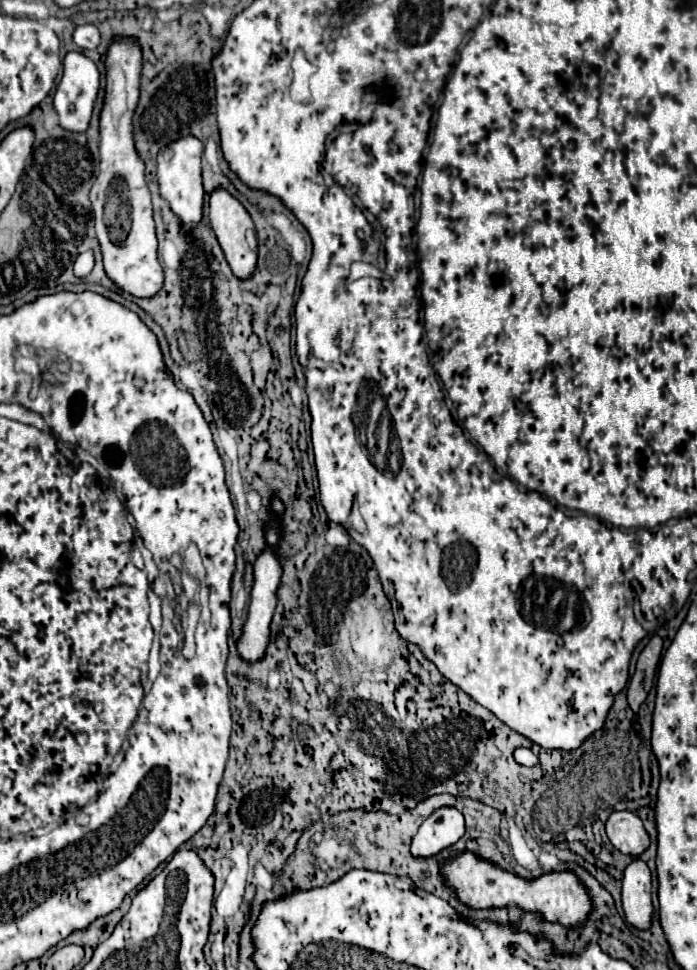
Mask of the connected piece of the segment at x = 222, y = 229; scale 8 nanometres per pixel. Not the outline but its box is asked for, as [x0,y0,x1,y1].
[210,189,256,279]

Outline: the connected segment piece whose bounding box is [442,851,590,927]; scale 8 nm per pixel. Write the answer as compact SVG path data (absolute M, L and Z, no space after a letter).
M470 851L462 853L458 859L444 863L444 881L452 885L458 893L458 899L470 907L506 907L516 905L526 911L542 913L548 921L560 921L564 925L584 923L590 911L590 897L584 893L576 875L572 873L548 873L534 881L526 881L514 873L506 873L492 863L476 859Z

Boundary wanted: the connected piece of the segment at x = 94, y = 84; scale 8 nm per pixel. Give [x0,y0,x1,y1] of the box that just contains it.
[54,51,100,133]

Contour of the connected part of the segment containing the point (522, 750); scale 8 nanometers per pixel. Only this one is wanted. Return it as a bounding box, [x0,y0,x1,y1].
[514,747,538,767]

